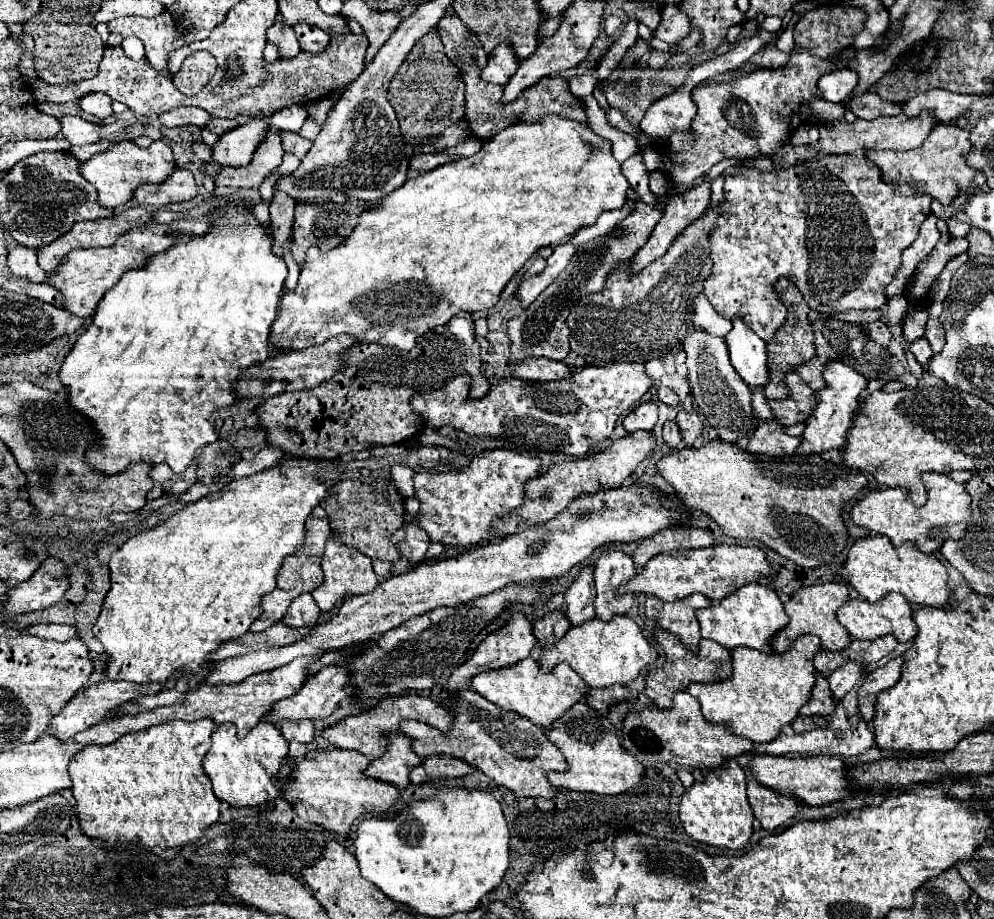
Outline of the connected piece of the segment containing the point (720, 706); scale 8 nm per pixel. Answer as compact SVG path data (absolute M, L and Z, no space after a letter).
M814 634L798 636L790 652L786 654L762 654L758 650L738 648L738 650L732 650L732 668L734 668L732 678L718 684L690 684L688 692L702 704L702 714L708 722L728 724L736 734L756 744L772 742L782 732L784 726L792 724L800 716L800 708L810 700L810 690L814 688L814 682L816 682L816 668L812 660L814 660L814 654L820 650L822 650L820 638Z

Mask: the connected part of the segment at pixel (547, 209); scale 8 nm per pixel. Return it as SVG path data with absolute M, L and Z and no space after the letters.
M542 116L540 122L518 122L514 126L508 126L506 130L498 132L490 142L484 142L478 154L460 158L458 162L450 162L444 166L438 166L436 170L418 174L416 178L408 178L402 188L394 190L394 194L388 194L374 210L368 210L360 216L358 228L354 234L342 242L338 248L322 254L318 246L312 246L306 254L306 262L300 270L300 280L296 290L286 292L282 298L282 308L278 310L278 316L272 324L270 330L270 344L274 348L284 348L284 350L302 350L308 346L322 344L338 334L350 334L358 338L360 342L376 342L382 346L394 346L398 350L412 350L416 344L416 338L426 334L428 330L446 324L452 316L458 312L480 312L480 310L490 310L496 306L504 286L518 274L526 260L538 252L544 246L558 246L564 240L568 240L574 232L580 228L592 226L598 216L606 210L616 210L622 208L626 202L626 190L630 188L626 176L620 170L620 162L612 156L612 144L610 140L598 136L590 124L580 124L576 120L568 120L562 116Z

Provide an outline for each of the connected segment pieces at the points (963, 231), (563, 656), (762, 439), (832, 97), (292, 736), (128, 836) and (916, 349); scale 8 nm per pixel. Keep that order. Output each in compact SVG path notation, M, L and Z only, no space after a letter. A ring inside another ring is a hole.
M952 218L952 220L947 220L948 232L954 236L954 238L964 238L968 232L970 232L970 226L966 224L966 222L962 222L962 220L956 220L956 218Z
M614 616L610 622L602 622L598 618L584 622L582 626L570 628L562 640L554 646L542 650L540 666L544 670L554 670L560 662L568 662L574 672L578 672L588 686L592 688L608 688L616 684L630 684L634 678L640 676L644 668L656 662L658 652L646 640L640 626L628 616Z
M757 419L756 432L748 442L748 452L754 456L768 456L768 458L782 458L792 456L794 450L800 446L802 438L794 438L784 434L784 427L778 422Z
M842 68L842 70L822 76L818 82L818 88L820 88L824 100L844 102L846 98L850 98L856 84L858 84L858 74L850 68Z
M312 720L282 722L280 732L286 740L296 740L296 742L302 742L302 744L314 742L314 724L312 724Z
M210 718L198 722L172 720L160 726L150 726L142 732L132 732L108 746L86 746L70 760L72 794L76 800L76 816L80 830L104 842L108 850L126 850L140 844L150 854L170 862L180 856L186 844L194 844L204 836L204 830L218 822L220 800L214 796L210 778L202 770L202 760L210 750L210 736L214 722Z
M920 338L920 340L916 340L916 342L912 342L910 344L910 350L914 352L914 356L916 356L916 360L920 362L920 366L928 366L928 362L930 362L930 358L934 356L932 354L932 348L930 348L930 344L928 344L928 340L926 338Z

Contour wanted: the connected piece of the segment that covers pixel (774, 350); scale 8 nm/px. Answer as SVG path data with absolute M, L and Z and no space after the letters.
M782 278L778 284L776 284L776 292L778 292L778 298L788 306L788 320L786 324L774 334L772 342L768 342L768 368L770 368L770 382L766 384L764 388L764 396L768 400L784 400L788 398L790 390L786 386L786 374L796 370L798 364L802 362L808 362L812 356L814 356L814 330L812 330L812 324L808 320L808 304L804 302L800 290L788 282L786 278Z

